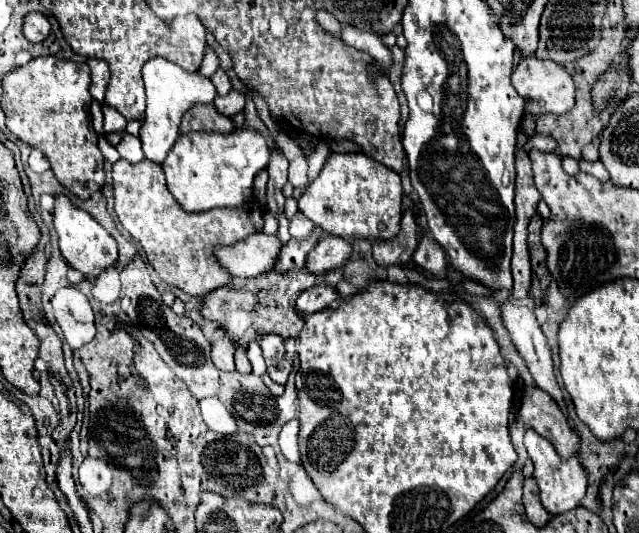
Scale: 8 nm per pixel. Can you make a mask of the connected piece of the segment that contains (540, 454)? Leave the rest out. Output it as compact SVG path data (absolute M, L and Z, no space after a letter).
M532 428L526 430L524 444L526 444L528 456L534 462L534 478L540 488L540 502L542 502L544 510L552 516L558 516L558 514L578 508L582 502L582 496L586 494L586 474L584 474L580 460L578 458L568 458L568 460L560 458L556 454L554 446L548 440L544 440L540 434L536 434Z

